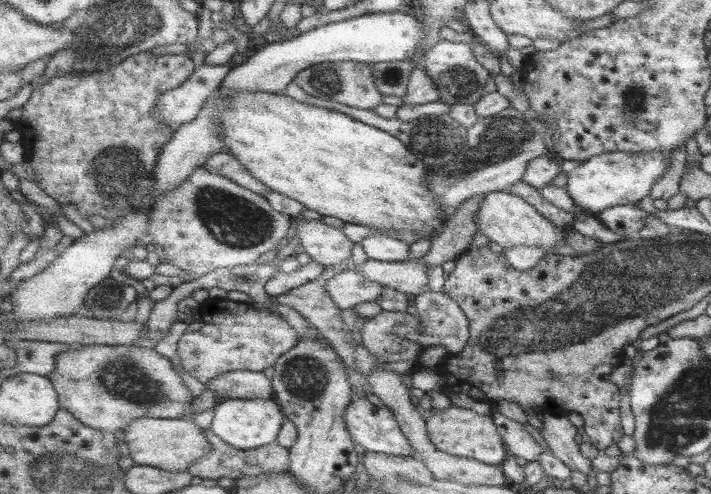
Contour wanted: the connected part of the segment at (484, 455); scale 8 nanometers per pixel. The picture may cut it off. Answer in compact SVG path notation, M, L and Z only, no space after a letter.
M452 405L448 410L431 410L427 413L427 424L433 443L450 455L500 466L511 454L492 416L484 416L474 410Z

